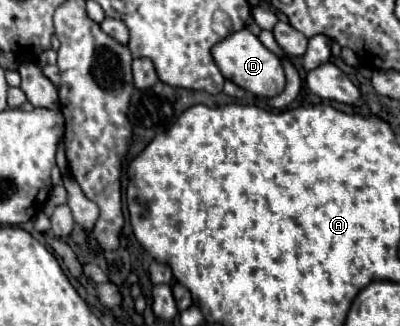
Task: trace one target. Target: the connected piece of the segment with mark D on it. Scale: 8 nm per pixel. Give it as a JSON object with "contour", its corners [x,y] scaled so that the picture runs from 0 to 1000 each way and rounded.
{"contour":[[[618,83],[593,101],[578,101],[558,126],[538,132],[538,144],[528,150],[528,169],[533,169],[533,187],[563,242],[583,248],[588,261],[598,261],[603,273],[613,273],[643,298],[678,304],[678,298],[698,291],[713,267],[713,224],[708,224],[708,199],[703,199],[698,175],[688,163],[678,163],[648,126],[648,113],[633,107]]]}

